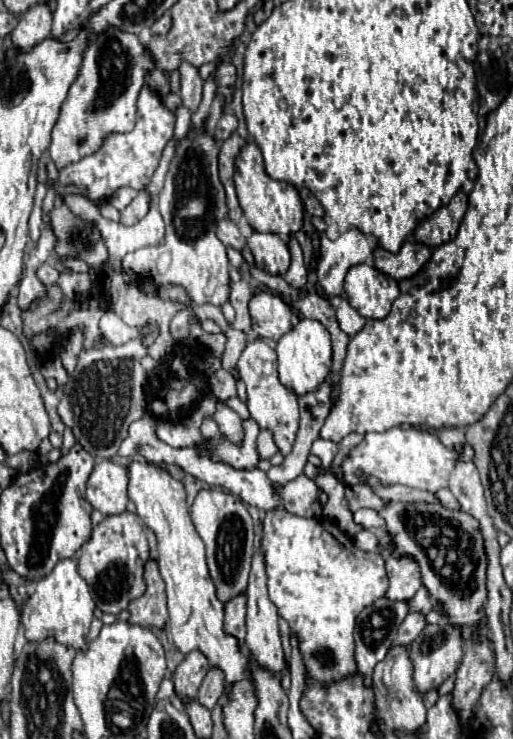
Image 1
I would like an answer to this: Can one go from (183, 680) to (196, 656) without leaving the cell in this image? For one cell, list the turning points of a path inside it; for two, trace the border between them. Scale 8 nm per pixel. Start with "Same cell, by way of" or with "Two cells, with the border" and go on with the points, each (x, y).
Same cell, by way of (183, 667)

